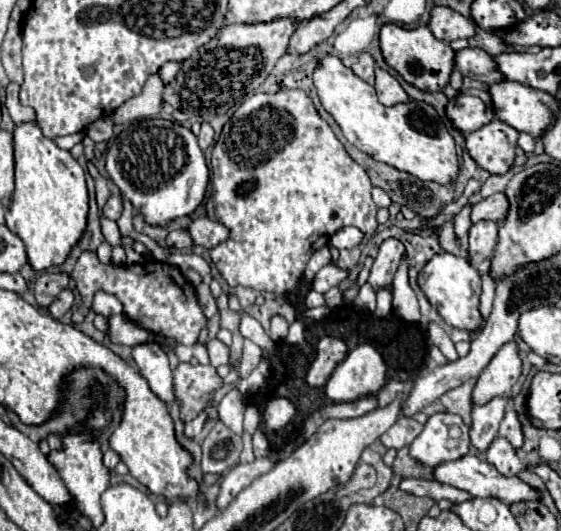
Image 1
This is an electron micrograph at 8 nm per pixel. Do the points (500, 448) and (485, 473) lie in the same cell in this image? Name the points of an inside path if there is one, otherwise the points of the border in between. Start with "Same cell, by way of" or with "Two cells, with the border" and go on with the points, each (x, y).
Two cells, with the border (483, 457), (502, 476), (518, 477)

